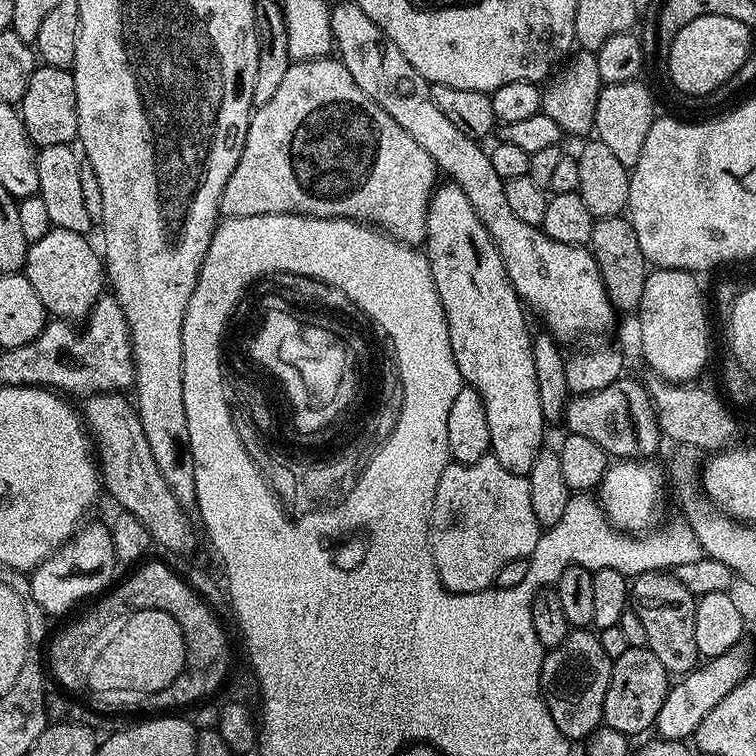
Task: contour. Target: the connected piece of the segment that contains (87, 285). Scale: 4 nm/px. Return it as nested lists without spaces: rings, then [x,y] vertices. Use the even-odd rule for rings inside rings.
[[[51,228],[42,238],[28,245],[22,274],[42,298],[45,313],[69,322],[83,321],[106,288],[106,269],[99,251],[92,249],[89,237],[82,232]]]

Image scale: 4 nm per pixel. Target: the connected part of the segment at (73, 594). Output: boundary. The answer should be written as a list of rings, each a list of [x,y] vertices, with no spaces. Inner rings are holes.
[[[90,522],[77,529],[64,545],[49,554],[37,568],[32,569],[30,590],[34,594],[34,602],[38,602],[38,606],[49,617],[67,617],[67,612],[75,604],[99,597],[113,583],[112,575],[116,571],[118,565],[111,529],[107,525]]]

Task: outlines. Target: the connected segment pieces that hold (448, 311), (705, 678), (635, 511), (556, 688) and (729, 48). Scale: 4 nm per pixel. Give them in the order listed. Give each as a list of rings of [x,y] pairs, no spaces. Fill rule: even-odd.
[[[451,182],[437,183],[432,189],[432,197],[428,203],[428,239],[426,241],[426,255],[428,265],[432,271],[434,278],[434,286],[438,290],[438,298],[442,302],[442,310],[446,314],[446,322],[448,323],[448,333],[450,334],[450,350],[454,354],[454,362],[458,362],[458,370],[460,371],[460,379],[465,385],[474,386],[480,392],[482,402],[486,406],[486,422],[490,422],[490,442],[492,443],[490,452],[498,458],[498,462],[502,462],[502,466],[506,466],[506,470],[510,470],[519,476],[527,476],[532,465],[534,465],[535,456],[542,449],[545,443],[544,431],[546,425],[544,415],[542,414],[542,406],[538,402],[538,378],[534,378],[534,354],[532,353],[532,336],[528,332],[528,324],[524,321],[525,305],[519,296],[516,295],[514,286],[510,282],[510,278],[506,274],[506,266],[502,262],[502,258],[498,254],[498,250],[492,241],[492,235],[486,230],[486,226],[482,226],[482,222],[478,218],[478,214],[474,210],[474,206],[470,206],[470,198],[466,198],[466,194],[462,194],[462,186]]]
[[[744,646],[705,659],[669,687],[666,702],[662,702],[662,710],[658,710],[655,735],[661,740],[687,741],[695,737],[698,722],[702,722],[702,718],[706,718],[706,714],[710,714],[710,710],[714,710],[714,706],[718,706],[718,702],[722,702],[722,698],[726,698],[726,694],[730,694],[730,690],[734,690],[734,686],[738,686],[752,671],[752,656]]]
[[[620,458],[609,463],[598,485],[598,499],[604,517],[612,523],[613,528],[629,534],[644,534],[657,523],[655,520],[659,518],[660,507],[664,504],[666,476],[652,462],[648,458]]]
[[[572,628],[558,646],[545,651],[540,671],[540,692],[550,710],[550,718],[554,718],[554,726],[562,730],[569,742],[583,742],[595,728],[601,727],[612,661],[606,650],[602,650],[599,635],[586,628]]]
[[[710,14],[694,18],[674,34],[674,42],[667,45],[668,76],[680,92],[688,96],[707,98],[718,86],[728,84],[734,74],[747,62],[754,51],[752,44],[753,29],[738,22],[735,18],[726,18],[722,14]]]

